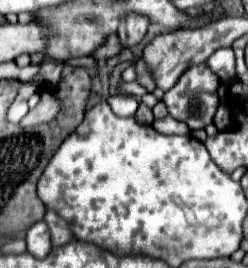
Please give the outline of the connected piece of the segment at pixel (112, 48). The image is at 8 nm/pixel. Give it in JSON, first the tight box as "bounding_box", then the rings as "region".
{"bounding_box":[92,36,120,60],"region":[[[112,36],[108,42],[104,42],[92,56],[96,60],[102,60],[102,58],[110,58],[110,56],[116,56],[120,52],[120,42],[118,42],[118,36]]]}

